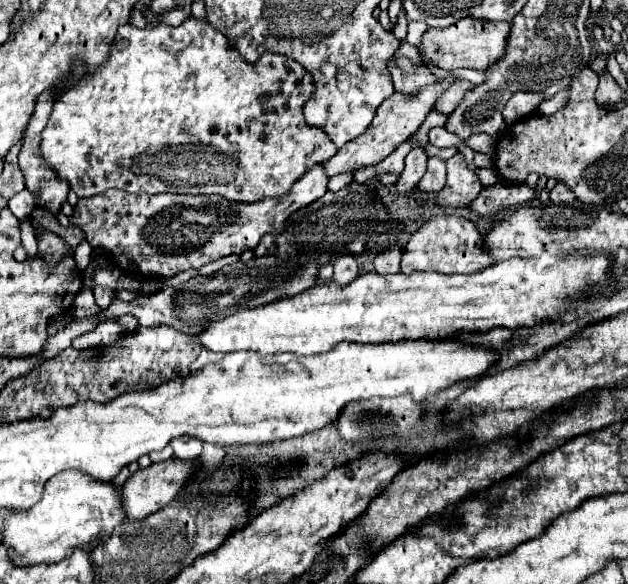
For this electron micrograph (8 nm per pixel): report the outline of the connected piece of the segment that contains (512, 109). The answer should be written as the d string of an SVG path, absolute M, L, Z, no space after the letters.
M523 91L515 93L515 95L509 99L509 103L505 105L505 109L503 109L503 119L505 119L505 123L511 125L511 123L523 119L529 111L537 109L539 103L541 103L541 97L537 97L537 95L533 95L533 93L523 93Z

